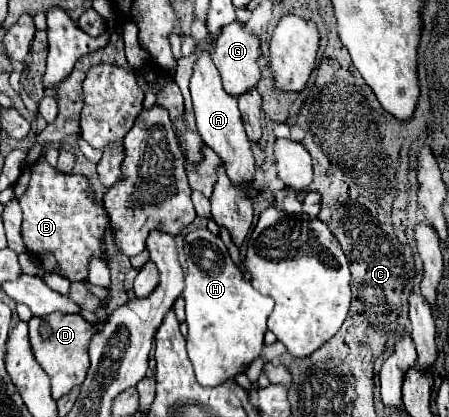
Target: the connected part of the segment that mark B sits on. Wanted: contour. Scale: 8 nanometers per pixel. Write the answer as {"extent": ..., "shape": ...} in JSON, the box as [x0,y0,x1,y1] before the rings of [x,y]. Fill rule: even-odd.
{"extent":[19,159,109,281],"shape":[[[45,159],[33,167],[33,175],[27,191],[19,197],[23,211],[23,241],[31,257],[41,259],[45,251],[51,251],[59,263],[61,275],[69,281],[87,279],[87,261],[97,255],[107,259],[99,241],[109,227],[107,211],[89,195],[89,183],[83,175],[67,175],[53,169]]]}

